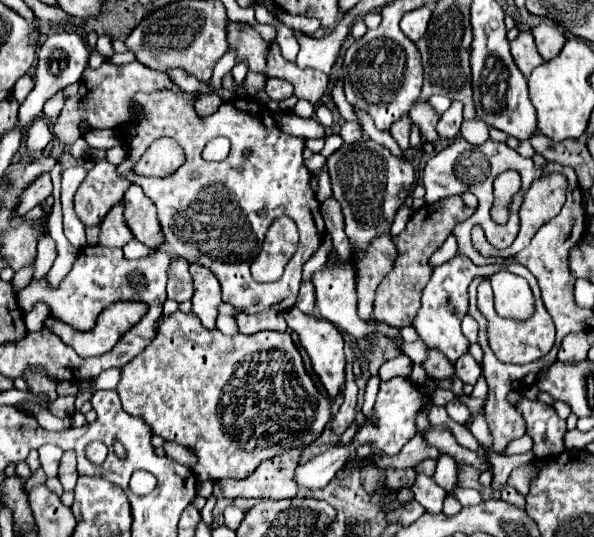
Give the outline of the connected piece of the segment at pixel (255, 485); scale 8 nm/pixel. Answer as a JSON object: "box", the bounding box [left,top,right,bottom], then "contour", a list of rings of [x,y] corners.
{"box":[220,448,302,498],"contour":[[[294,448],[280,458],[262,462],[252,476],[244,480],[220,482],[224,498],[292,498],[296,496],[296,482],[292,482],[292,472],[298,466],[302,448]]]}

